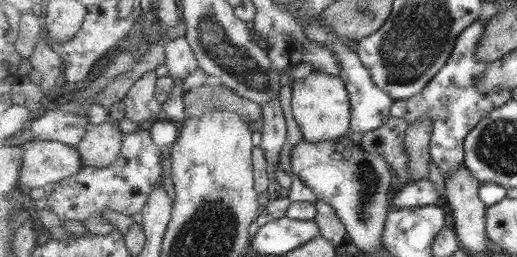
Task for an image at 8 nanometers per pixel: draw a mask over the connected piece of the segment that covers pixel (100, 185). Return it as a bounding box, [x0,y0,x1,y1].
[46,129,162,223]

